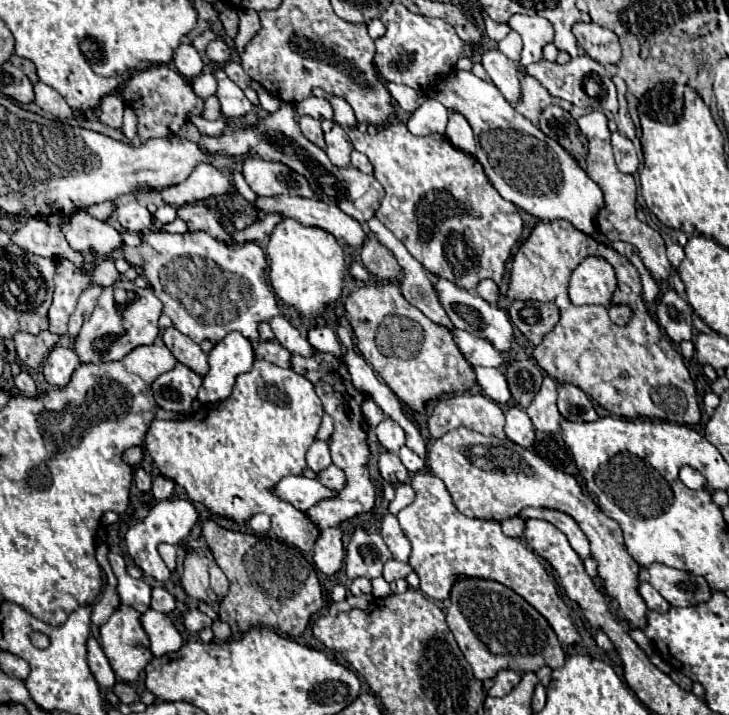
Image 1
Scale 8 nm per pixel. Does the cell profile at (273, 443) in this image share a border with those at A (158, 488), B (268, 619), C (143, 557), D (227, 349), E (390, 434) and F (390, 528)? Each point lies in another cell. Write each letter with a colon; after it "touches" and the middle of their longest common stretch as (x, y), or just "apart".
A: touches (166, 477)
B: touches (288, 543)
C: touches (191, 500)
D: touches (233, 385)
E: apart
F: apart

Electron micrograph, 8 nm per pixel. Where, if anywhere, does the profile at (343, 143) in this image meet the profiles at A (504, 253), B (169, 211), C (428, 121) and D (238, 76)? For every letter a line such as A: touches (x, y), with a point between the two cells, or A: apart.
A: touches (350, 139)
B: apart
C: apart
D: apart

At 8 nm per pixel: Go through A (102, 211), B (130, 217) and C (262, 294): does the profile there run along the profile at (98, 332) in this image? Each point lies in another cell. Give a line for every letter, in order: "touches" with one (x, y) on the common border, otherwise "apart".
A: apart
B: apart
C: touches (159, 300)

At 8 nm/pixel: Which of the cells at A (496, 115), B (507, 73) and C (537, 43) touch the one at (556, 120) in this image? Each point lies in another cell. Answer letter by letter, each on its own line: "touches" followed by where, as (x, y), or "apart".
A: touches (560, 144)
B: apart
C: apart

